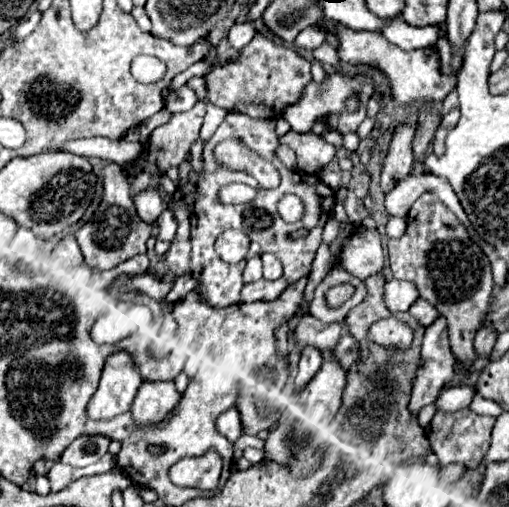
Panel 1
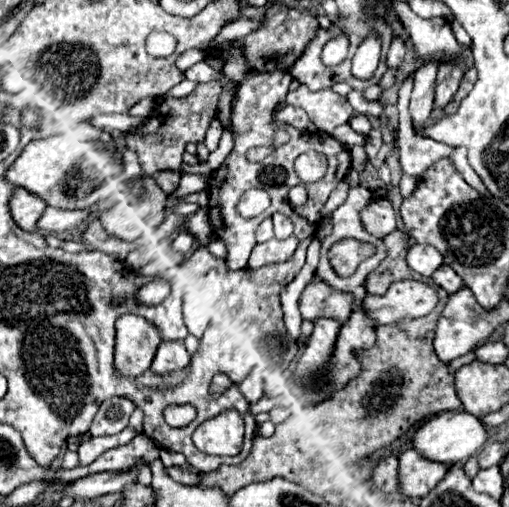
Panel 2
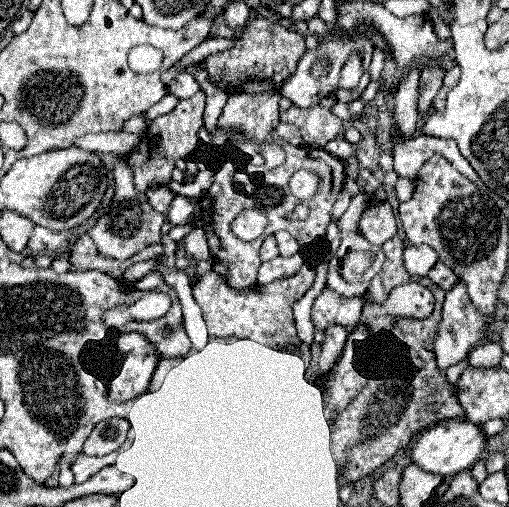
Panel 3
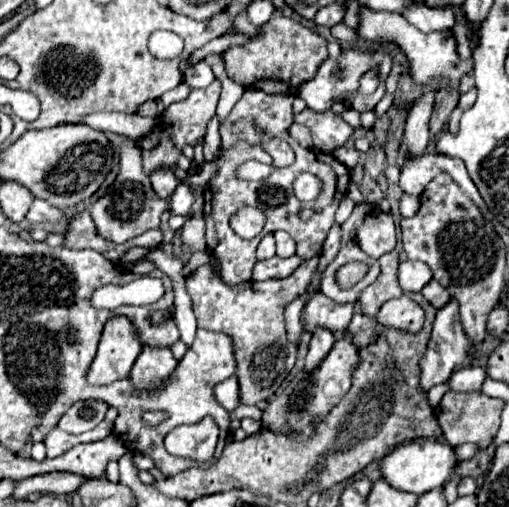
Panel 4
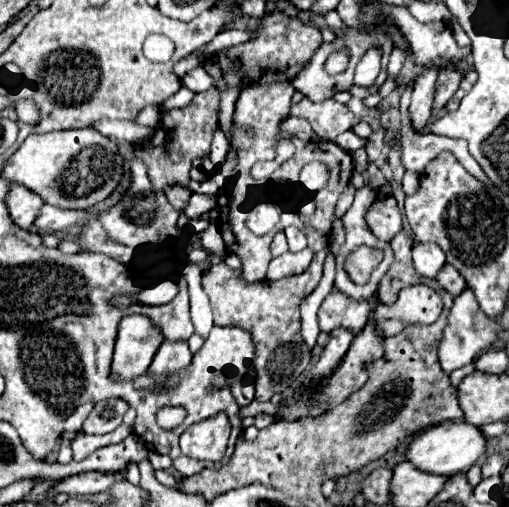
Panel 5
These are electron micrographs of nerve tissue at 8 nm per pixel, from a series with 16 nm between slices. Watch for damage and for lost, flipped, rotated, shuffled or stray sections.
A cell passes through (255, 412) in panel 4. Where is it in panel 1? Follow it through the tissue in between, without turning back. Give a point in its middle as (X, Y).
(245, 441)

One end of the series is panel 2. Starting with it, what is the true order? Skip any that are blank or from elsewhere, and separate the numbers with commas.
2, 5, 3, 4, 1

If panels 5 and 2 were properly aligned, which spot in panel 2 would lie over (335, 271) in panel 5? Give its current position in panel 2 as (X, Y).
(319, 261)

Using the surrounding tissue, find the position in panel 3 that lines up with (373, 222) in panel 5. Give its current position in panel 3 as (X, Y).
(367, 227)

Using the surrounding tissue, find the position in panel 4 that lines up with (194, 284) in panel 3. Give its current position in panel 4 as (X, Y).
(188, 274)

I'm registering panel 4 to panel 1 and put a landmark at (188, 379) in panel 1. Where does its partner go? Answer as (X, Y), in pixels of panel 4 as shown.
(186, 349)

